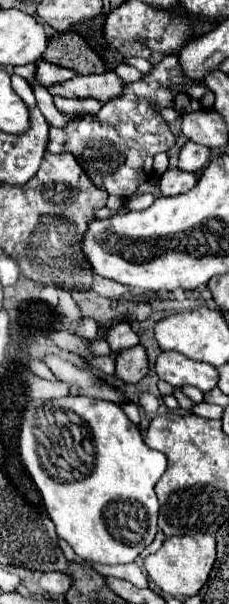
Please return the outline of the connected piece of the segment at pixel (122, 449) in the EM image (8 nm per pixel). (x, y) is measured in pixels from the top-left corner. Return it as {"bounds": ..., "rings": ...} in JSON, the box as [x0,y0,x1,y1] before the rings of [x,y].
{"bounds":[36,397,168,565],"rings":[[[62,397],[50,401],[54,407],[68,407],[76,411],[88,427],[92,427],[92,441],[96,443],[94,471],[76,481],[54,481],[52,467],[36,477],[36,487],[42,493],[44,507],[56,525],[56,533],[74,553],[84,561],[118,565],[132,563],[142,549],[146,549],[158,531],[158,499],[154,493],[156,481],[164,475],[168,459],[150,449],[134,423],[124,415],[122,407],[108,401],[88,397]]]}

